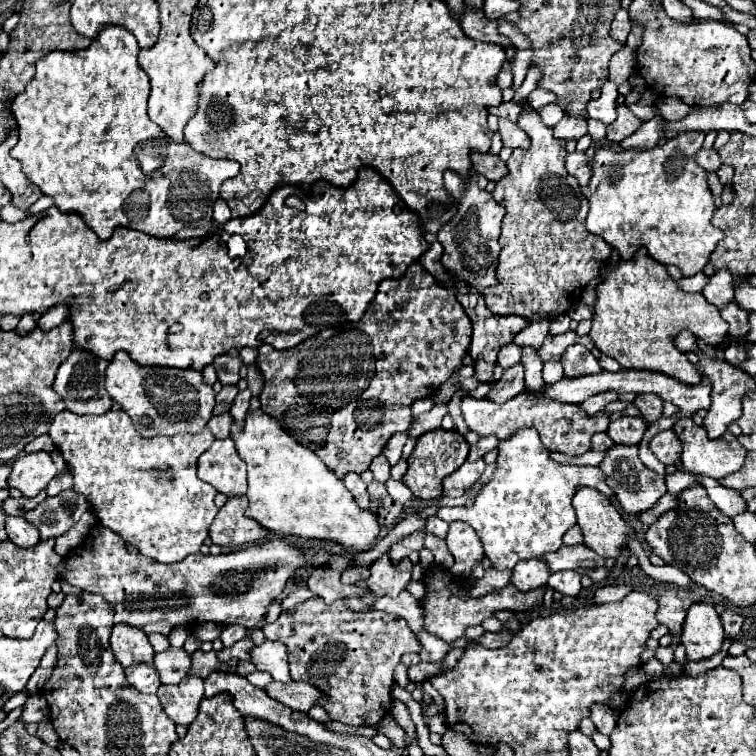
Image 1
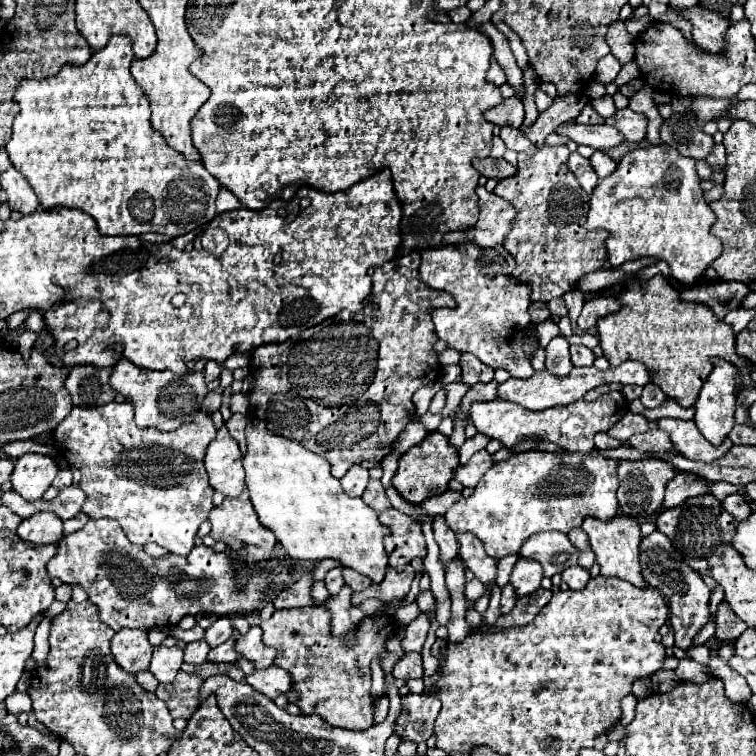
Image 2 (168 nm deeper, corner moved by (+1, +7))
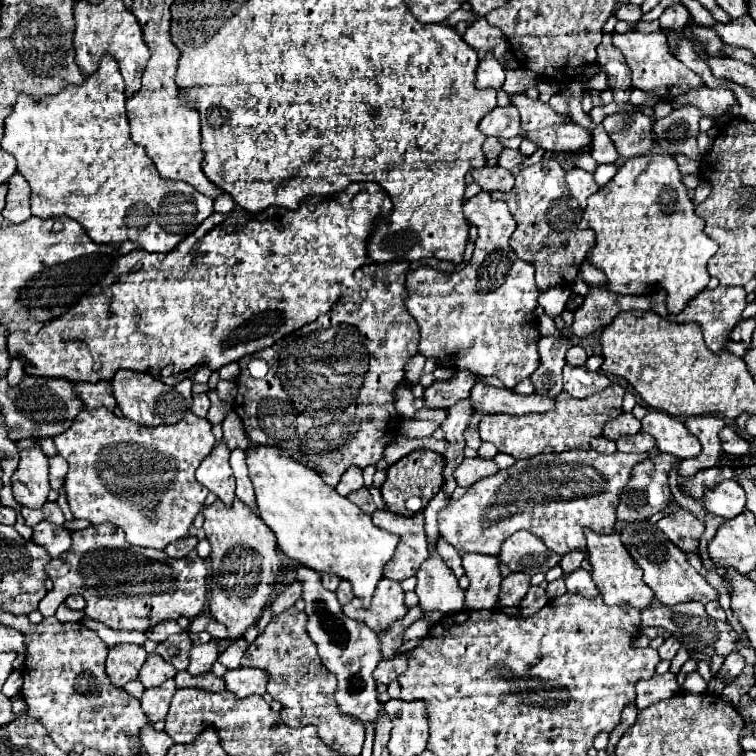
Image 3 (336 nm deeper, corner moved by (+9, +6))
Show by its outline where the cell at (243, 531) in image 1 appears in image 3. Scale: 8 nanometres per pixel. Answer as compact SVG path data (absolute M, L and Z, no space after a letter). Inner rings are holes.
M215 500L203 510L203 516L203 530L211 544L211 574L207 576L209 610L217 622L227 626L229 638L237 640L251 624L259 620L261 610L273 594L273 584L279 570L275 536L247 504L241 504L241 500L235 500L231 506Z

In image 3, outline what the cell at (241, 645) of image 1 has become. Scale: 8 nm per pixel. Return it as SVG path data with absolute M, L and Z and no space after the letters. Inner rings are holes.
M215 640L203 644L203 646L193 646L191 648L191 656L189 656L189 674L197 676L197 674L203 674L203 672L209 672L213 668L213 664L217 662L219 658L219 646Z

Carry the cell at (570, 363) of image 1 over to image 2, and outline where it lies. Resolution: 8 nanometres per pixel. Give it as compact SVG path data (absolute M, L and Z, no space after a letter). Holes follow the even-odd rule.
M571 345L571 361L575 367L591 367L595 361L595 355L591 349L583 345Z

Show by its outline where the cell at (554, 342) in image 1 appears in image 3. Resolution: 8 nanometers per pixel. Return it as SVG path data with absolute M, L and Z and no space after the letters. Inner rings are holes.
M543 314L543 316L539 318L539 334L541 334L541 336L557 336L557 334L561 334L561 332L557 330L553 318L547 316L547 314Z

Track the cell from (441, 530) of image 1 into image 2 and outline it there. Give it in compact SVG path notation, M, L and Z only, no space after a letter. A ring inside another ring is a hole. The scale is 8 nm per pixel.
M437 515L433 521L433 533L435 533L435 541L441 547L441 563L447 565L459 553L457 535L453 531L449 531L449 527L441 515Z

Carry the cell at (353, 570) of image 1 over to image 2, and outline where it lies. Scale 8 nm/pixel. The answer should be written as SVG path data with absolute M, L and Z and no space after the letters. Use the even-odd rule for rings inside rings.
M347 567L343 569L343 579L345 579L345 585L351 587L351 591L363 591L371 585L371 581L365 575L361 575L353 569L347 569Z

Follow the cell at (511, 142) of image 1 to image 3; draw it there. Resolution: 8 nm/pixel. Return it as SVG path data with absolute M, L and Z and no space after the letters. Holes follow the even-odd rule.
M505 148L505 150L499 154L497 164L499 164L499 166L503 166L503 168L507 168L507 170L511 170L511 168L517 168L525 158L527 158L527 156L525 156L525 154L521 154L519 150Z

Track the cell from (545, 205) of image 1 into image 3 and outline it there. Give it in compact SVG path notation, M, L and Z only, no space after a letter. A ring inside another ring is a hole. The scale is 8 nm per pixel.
M543 158L539 164L525 166L515 176L515 186L509 194L493 192L493 200L503 200L509 204L511 216L517 222L509 246L521 260L527 260L535 266L535 280L541 292L551 286L569 286L577 274L581 262L587 258L589 250L595 244L595 234L589 230L579 230L581 208L577 200L569 196L565 184L565 170L553 158Z

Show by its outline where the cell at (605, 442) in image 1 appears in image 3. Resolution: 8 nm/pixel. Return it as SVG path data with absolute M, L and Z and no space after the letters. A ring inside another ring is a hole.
M597 436L591 440L591 448L595 452L601 452L601 454L613 454L617 448L615 448L615 442L613 440L607 440L603 436Z

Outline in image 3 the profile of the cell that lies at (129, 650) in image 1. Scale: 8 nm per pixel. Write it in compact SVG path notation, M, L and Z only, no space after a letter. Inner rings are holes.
M137 644L111 646L107 654L107 662L105 662L107 676L111 678L113 684L121 688L127 682L137 678L145 658L147 658L147 652L143 646L137 646Z

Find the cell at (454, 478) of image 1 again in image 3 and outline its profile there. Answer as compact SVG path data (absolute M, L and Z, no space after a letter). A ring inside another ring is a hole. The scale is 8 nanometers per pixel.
M463 458L463 462L455 468L455 480L461 488L473 486L479 478L495 474L499 468L493 460L483 460L483 458Z

